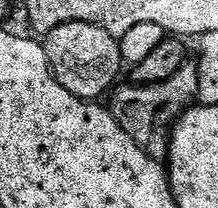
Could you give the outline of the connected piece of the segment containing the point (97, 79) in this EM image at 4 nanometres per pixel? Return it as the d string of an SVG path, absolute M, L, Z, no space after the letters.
M83 21L61 25L56 31L45 34L44 44L50 69L60 87L72 91L81 101L97 102L102 99L98 97L105 98L119 84L118 76L124 70L122 47L119 38L113 37L104 27Z

